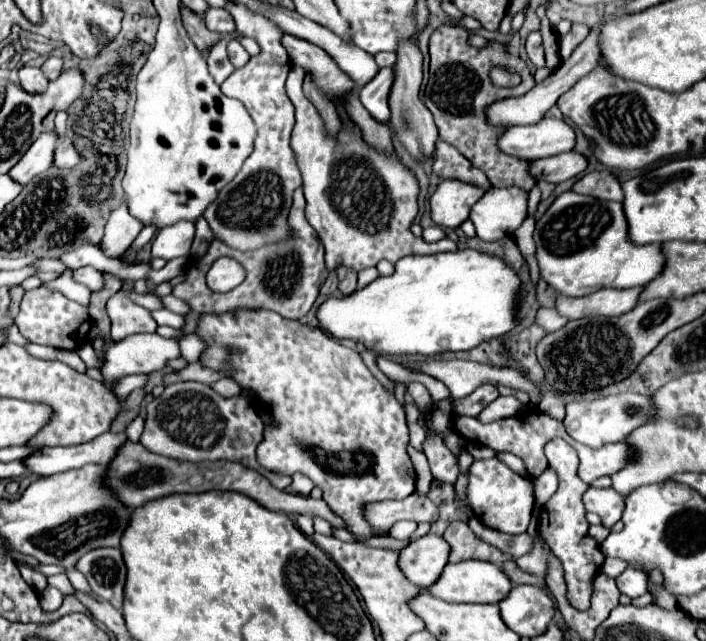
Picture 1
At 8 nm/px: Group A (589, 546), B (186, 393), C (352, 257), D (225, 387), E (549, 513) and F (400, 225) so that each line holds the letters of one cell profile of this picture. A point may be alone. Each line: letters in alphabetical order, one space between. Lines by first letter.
A E
B
C F
D

